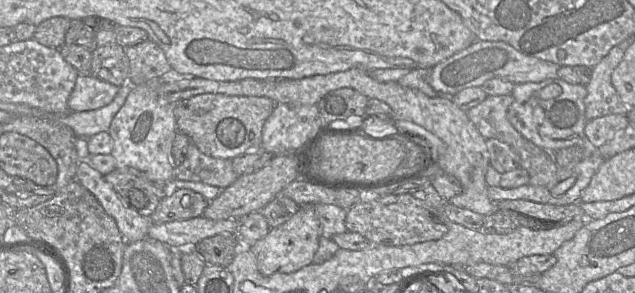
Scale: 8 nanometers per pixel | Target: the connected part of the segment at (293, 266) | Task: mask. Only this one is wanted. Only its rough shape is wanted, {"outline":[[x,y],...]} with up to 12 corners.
{"outline":[[314,205],[246,245],[264,276],[313,263]]}

